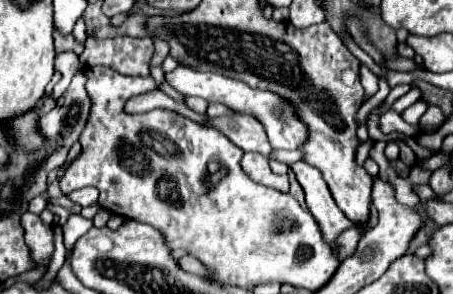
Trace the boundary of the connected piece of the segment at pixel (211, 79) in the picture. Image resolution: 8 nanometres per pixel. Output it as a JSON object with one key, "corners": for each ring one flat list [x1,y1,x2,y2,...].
{"corners":[[178,65,172,73,166,73,166,79,174,89,178,89,186,97,202,97,206,101,220,101,222,105,226,105,228,109,232,109,240,115,256,117,264,125,274,149,298,149,300,145,304,145,308,141,308,129,300,121,296,109,292,109,292,103,286,101,284,97,280,97,278,93,254,89,238,79,230,79,230,77,224,77,218,73,194,71,194,69,188,69,186,65]]}

